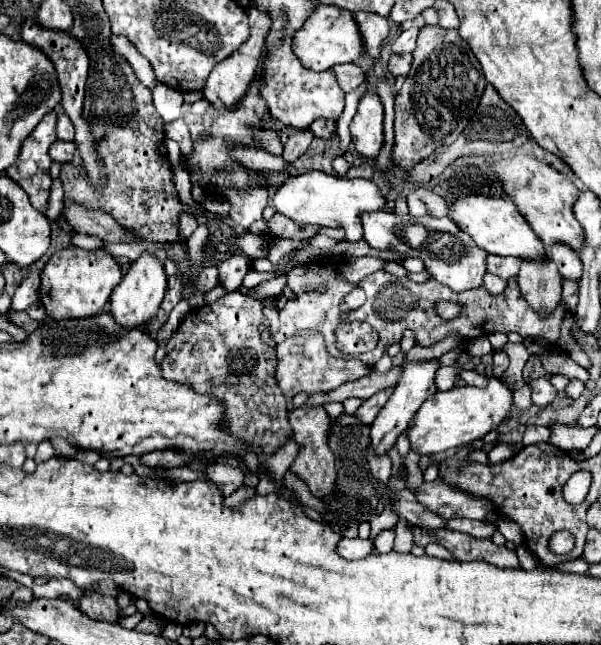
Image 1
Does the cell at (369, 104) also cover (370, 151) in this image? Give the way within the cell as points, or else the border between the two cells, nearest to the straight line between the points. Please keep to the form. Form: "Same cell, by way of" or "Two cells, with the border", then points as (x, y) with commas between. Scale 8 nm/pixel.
Same cell, by way of (370, 129)

